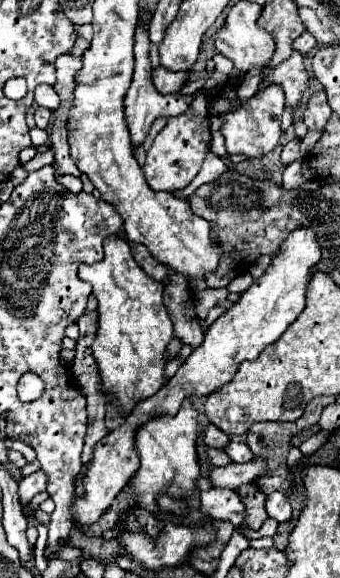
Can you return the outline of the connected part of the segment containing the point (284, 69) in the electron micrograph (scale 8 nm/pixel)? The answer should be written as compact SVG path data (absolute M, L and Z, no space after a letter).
M294 52L286 62L280 62L274 68L260 70L262 80L270 84L280 84L285 94L285 104L296 110L301 106L301 100L309 85L307 71L302 64L302 54Z

